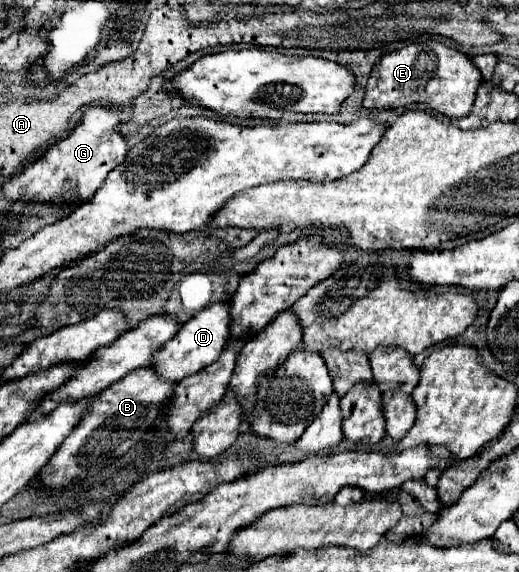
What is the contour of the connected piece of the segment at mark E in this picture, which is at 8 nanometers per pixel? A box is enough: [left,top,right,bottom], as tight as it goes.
[363,42,483,118]

